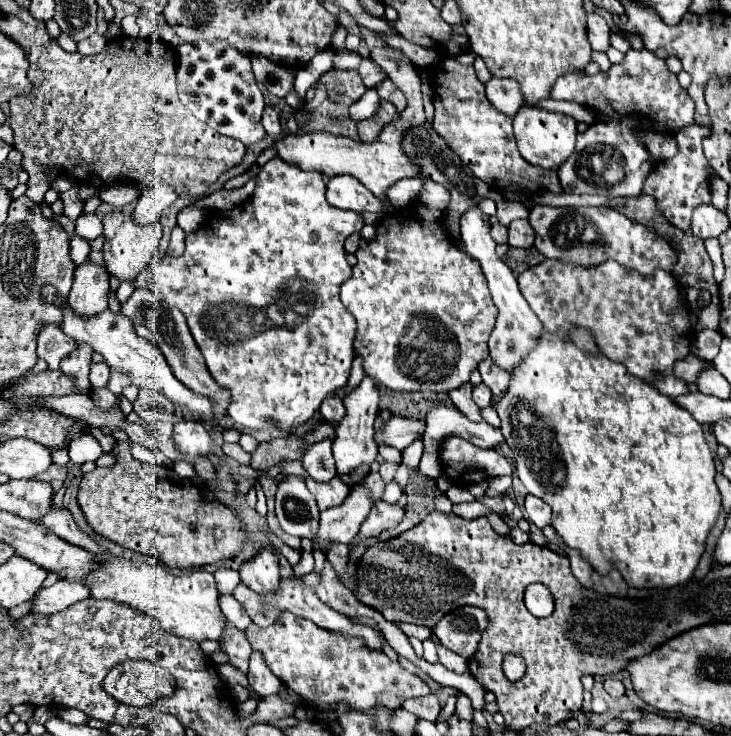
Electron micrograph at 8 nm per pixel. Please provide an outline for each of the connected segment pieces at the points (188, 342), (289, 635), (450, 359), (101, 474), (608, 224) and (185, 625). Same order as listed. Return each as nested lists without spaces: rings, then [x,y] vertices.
[[[137,288],[129,296],[129,300],[121,304],[121,314],[125,314],[133,322],[133,328],[141,338],[153,342],[163,352],[173,374],[177,374],[177,378],[181,378],[181,382],[185,382],[185,386],[189,386],[191,390],[197,390],[199,394],[209,394],[209,398],[213,398],[213,402],[217,402],[217,420],[227,416],[229,394],[225,394],[225,390],[221,390],[221,386],[217,386],[213,382],[213,378],[209,378],[209,372],[205,370],[205,362],[201,358],[201,352],[197,350],[197,344],[193,342],[193,336],[189,334],[185,316],[181,314],[179,308],[171,306],[167,300],[163,300],[161,296],[153,294],[147,288]]]
[[[283,610],[273,626],[251,626],[245,634],[253,650],[263,654],[269,670],[309,704],[347,702],[351,704],[351,710],[369,710],[379,704],[401,708],[407,698],[429,694],[429,688],[421,678],[391,662],[387,654],[369,650],[359,638],[329,634],[317,624],[297,618],[289,610]]]
[[[425,180],[423,190],[417,198],[417,202],[411,206],[411,212],[415,214],[391,214],[385,216],[383,222],[377,226],[377,236],[373,242],[365,242],[361,240],[359,250],[355,252],[357,256],[357,264],[353,266],[353,276],[349,280],[345,280],[341,284],[341,302],[345,304],[345,308],[355,316],[357,320],[357,332],[355,332],[355,350],[363,356],[363,366],[365,366],[365,374],[369,374],[371,378],[377,378],[377,382],[381,382],[383,386],[391,388],[391,390],[399,390],[399,392],[413,392],[413,390],[429,390],[429,392],[449,392],[459,388],[461,384],[469,382],[469,374],[477,368],[477,364],[489,354],[489,346],[487,340],[491,336],[491,330],[495,326],[497,320],[497,308],[491,300],[485,276],[481,274],[481,266],[477,260],[469,258],[463,254],[463,250],[459,250],[449,238],[445,238],[445,226],[443,226],[443,214],[445,208],[449,206],[449,192],[445,186]]]
[[[131,440],[117,442],[111,452],[117,464],[83,474],[79,484],[77,500],[95,534],[181,570],[231,560],[245,548],[247,534],[233,510],[221,502],[205,502],[203,492],[191,480],[167,476],[157,482],[151,464],[131,456],[131,444]]]
[[[535,204],[531,208],[529,222],[537,234],[535,248],[547,258],[557,258],[561,262],[579,264],[579,266],[595,266],[597,262],[605,262],[609,258],[619,264],[637,270],[639,274],[653,274],[655,268],[669,270],[673,262],[677,262],[677,252],[671,248],[667,240],[657,236],[653,230],[631,222],[627,216],[619,214],[613,208],[583,208],[581,216],[573,208],[551,208],[545,204]]]
[[[111,558],[105,560],[103,566],[91,574],[91,578],[85,578],[83,584],[91,588],[93,598],[109,598],[115,602],[125,602],[137,610],[151,614],[155,620],[161,622],[165,632],[171,632],[175,636],[193,642],[205,642],[205,640],[223,640],[227,632],[229,620],[219,608],[221,592],[217,590],[213,574],[207,570],[173,576],[163,566],[149,566],[121,558]]]

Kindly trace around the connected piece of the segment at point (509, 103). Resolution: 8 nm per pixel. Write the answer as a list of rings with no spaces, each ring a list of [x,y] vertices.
[[[491,78],[485,84],[485,90],[489,102],[509,116],[515,116],[515,112],[523,106],[521,88],[513,78]]]

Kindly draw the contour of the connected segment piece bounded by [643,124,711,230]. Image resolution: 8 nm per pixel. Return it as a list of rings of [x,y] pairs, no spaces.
[[[699,124],[687,126],[687,130],[681,130],[681,134],[675,134],[675,140],[681,148],[677,158],[661,160],[655,166],[655,170],[649,174],[649,178],[645,180],[645,186],[643,186],[643,194],[655,196],[665,218],[681,230],[689,230],[693,206],[711,202],[709,184],[705,178],[705,168],[709,167],[709,163],[702,149],[702,140],[707,134],[709,134],[709,126],[699,126]]]

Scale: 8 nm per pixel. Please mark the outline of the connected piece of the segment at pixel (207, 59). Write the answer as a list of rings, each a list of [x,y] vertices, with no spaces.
[[[197,40],[177,46],[177,90],[187,110],[201,122],[209,124],[219,134],[241,140],[245,146],[255,144],[265,136],[261,112],[265,108],[263,92],[257,86],[251,60],[247,54],[233,48],[227,40]]]

